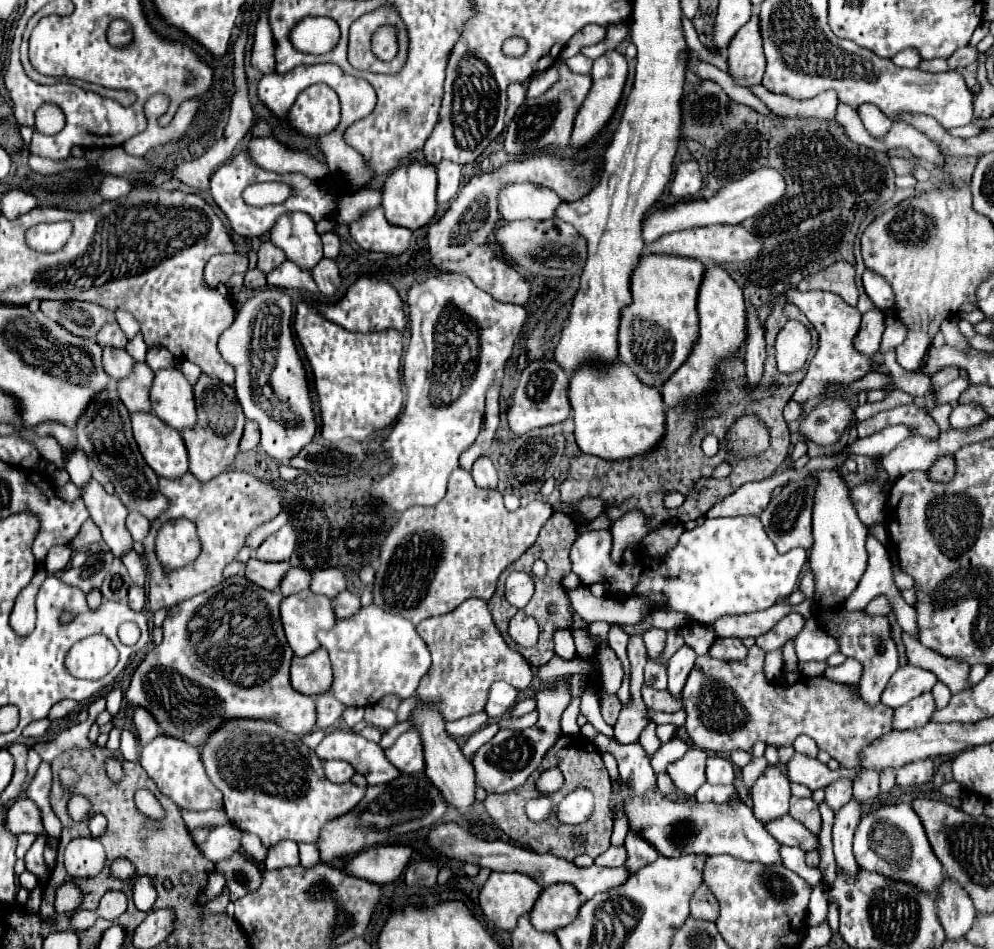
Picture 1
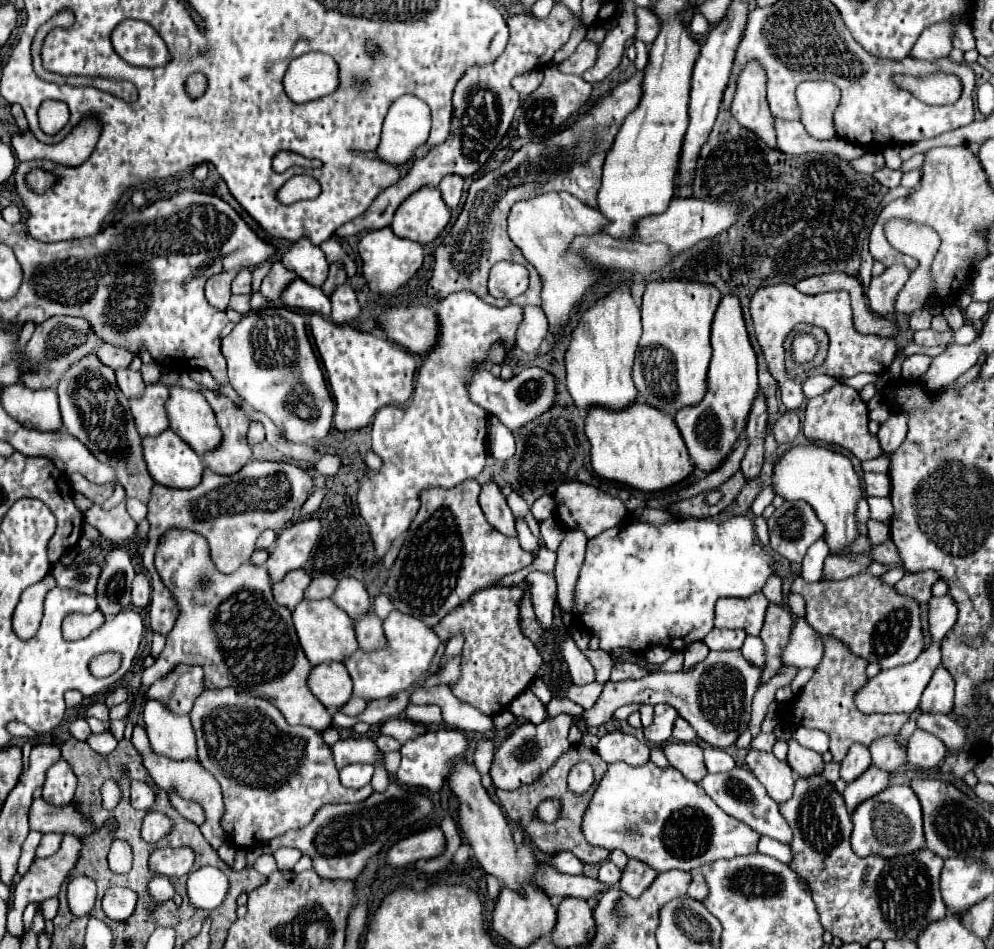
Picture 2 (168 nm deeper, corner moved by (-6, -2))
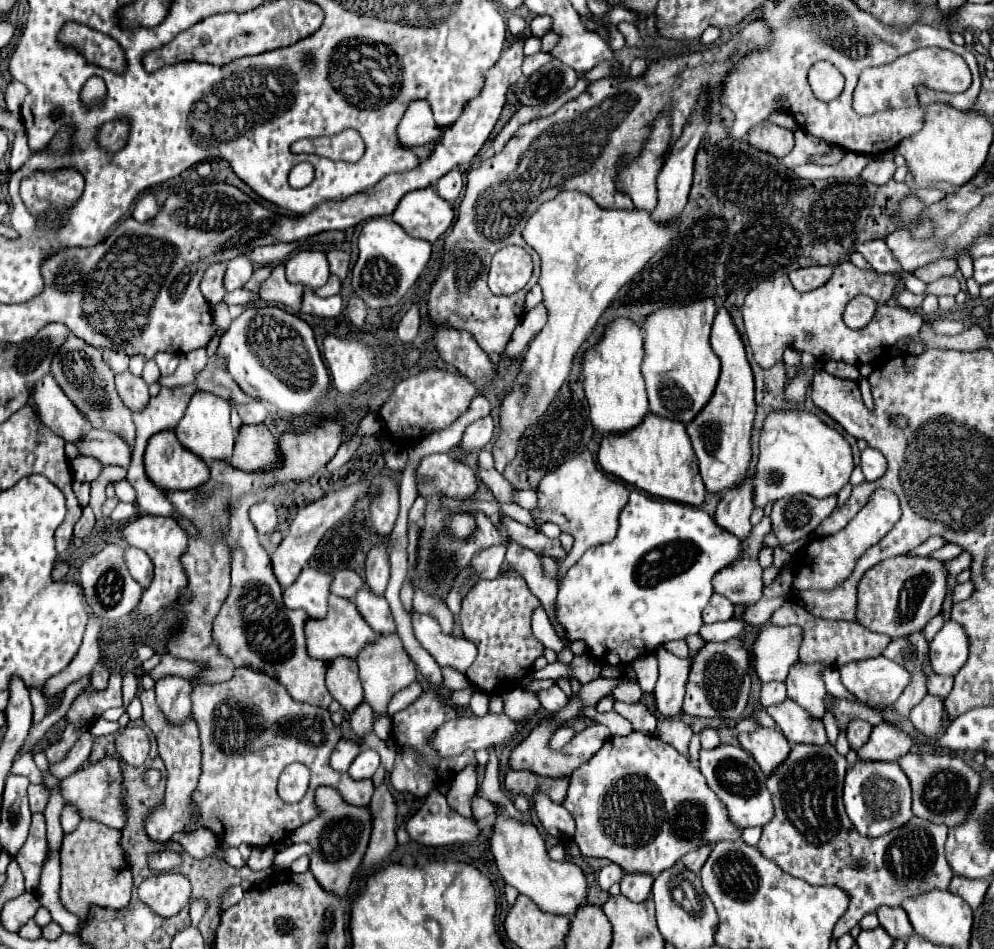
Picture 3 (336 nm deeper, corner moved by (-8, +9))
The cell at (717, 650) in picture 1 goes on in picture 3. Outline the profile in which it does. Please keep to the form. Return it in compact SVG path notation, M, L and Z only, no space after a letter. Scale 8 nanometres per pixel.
M715 594L715 598L711 598L711 602L707 604L707 610L703 610L703 622L713 624L721 620L731 620L733 614L735 614L735 606L727 602L727 598Z

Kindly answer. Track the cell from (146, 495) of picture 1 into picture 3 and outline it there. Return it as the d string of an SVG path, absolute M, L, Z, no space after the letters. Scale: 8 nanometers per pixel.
M71 336L67 338L65 346L59 348L59 354L53 358L51 372L57 384L61 386L61 390L67 394L67 398L89 420L91 428L119 434L129 444L129 448L135 446L135 426L131 420L131 410L119 398L115 380L113 380L113 370L105 364L99 348L89 346L85 340L77 336Z

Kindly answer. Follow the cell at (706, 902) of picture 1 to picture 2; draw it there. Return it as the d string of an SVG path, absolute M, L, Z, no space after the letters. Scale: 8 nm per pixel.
M693 871L691 875L693 875L693 879L691 879L691 885L689 885L689 891L687 893L689 893L689 897L703 901L707 897L707 893L709 893L707 883L705 883L705 877L701 875L701 871Z

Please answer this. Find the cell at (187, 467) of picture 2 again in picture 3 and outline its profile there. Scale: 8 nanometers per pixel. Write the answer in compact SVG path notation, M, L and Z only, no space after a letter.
M163 430L151 436L147 450L145 450L145 470L147 470L147 476L155 482L155 486L161 488L163 492L191 490L195 486L201 486L209 478L207 462L203 458L195 458L191 450L183 448L183 444L177 440L173 430Z

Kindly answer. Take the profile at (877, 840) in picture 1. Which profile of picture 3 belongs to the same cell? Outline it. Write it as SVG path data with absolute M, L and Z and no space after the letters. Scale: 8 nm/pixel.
M859 762L847 770L843 802L849 820L855 824L861 836L885 836L887 832L905 826L913 818L911 810L911 784L905 772L895 762Z

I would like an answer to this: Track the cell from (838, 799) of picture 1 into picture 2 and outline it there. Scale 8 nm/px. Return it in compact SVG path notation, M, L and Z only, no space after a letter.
M851 745L849 747L849 753L845 755L845 759L841 763L841 779L845 779L847 783L851 783L869 765L871 765L871 757L869 757L867 745Z

